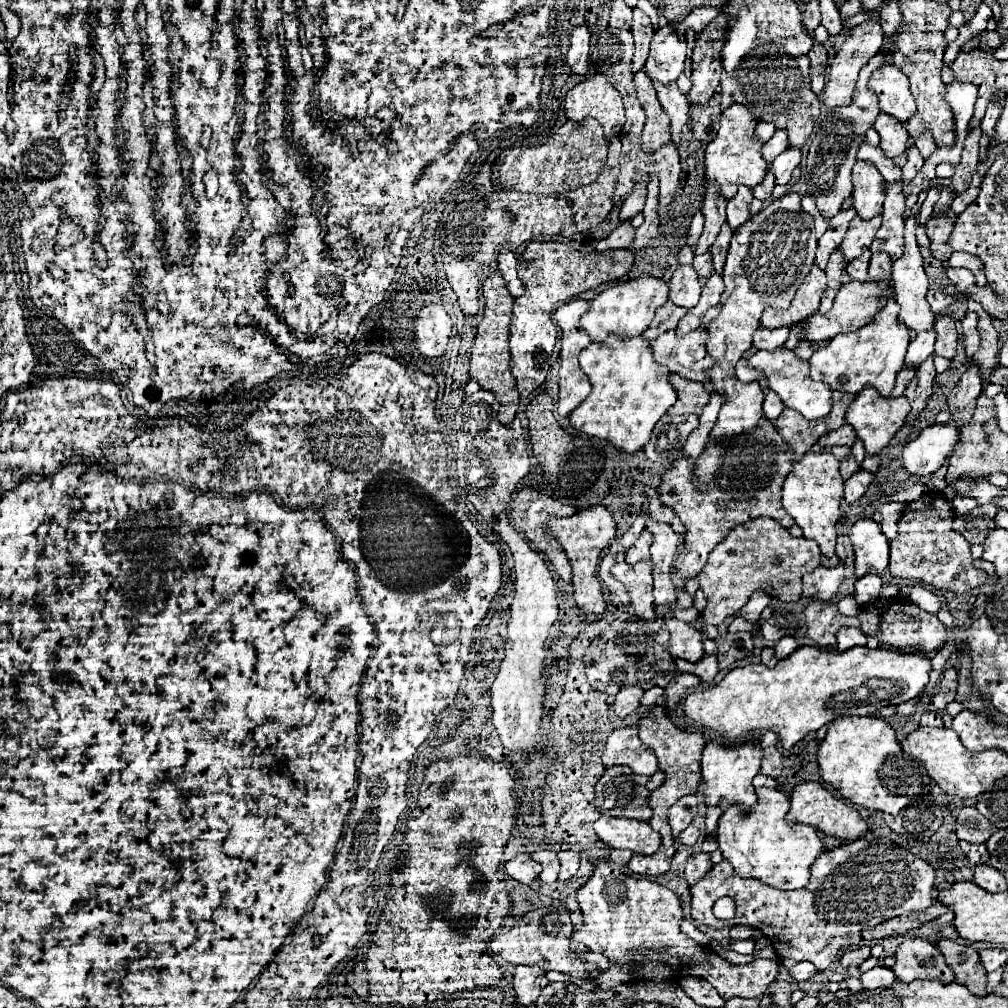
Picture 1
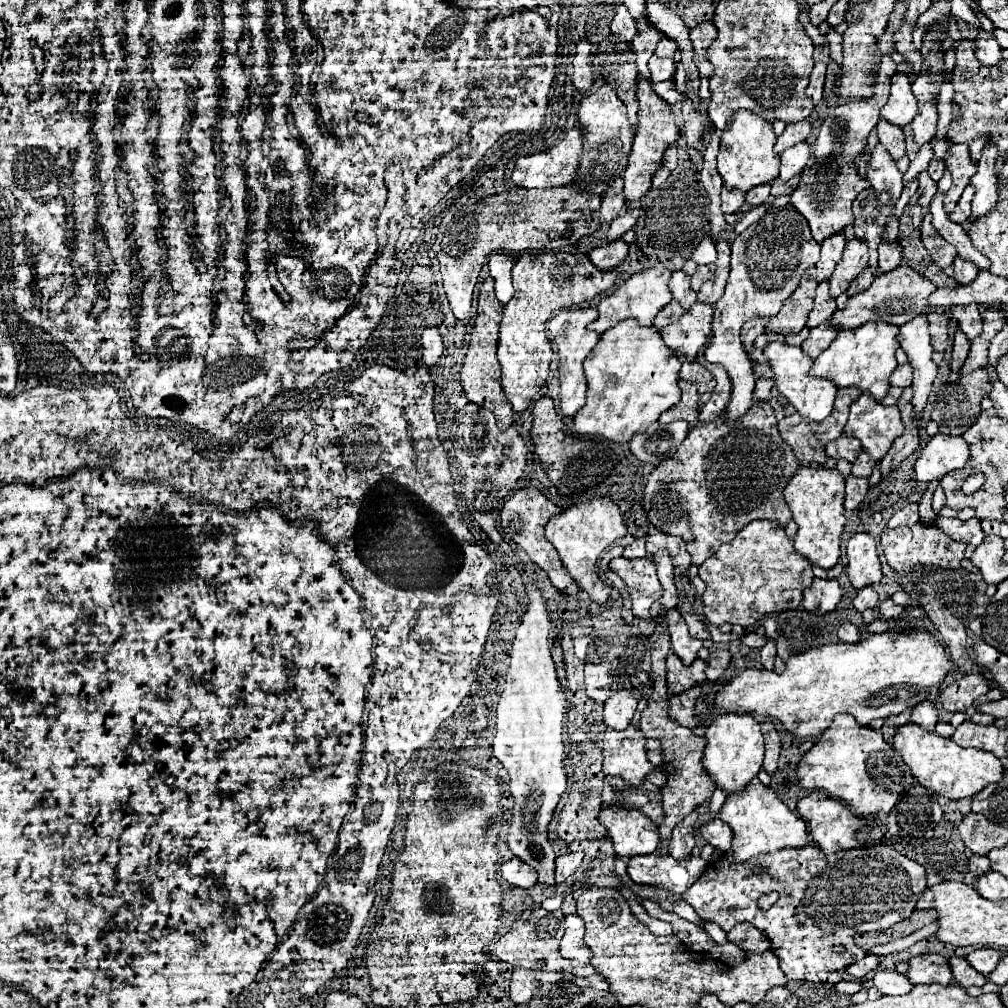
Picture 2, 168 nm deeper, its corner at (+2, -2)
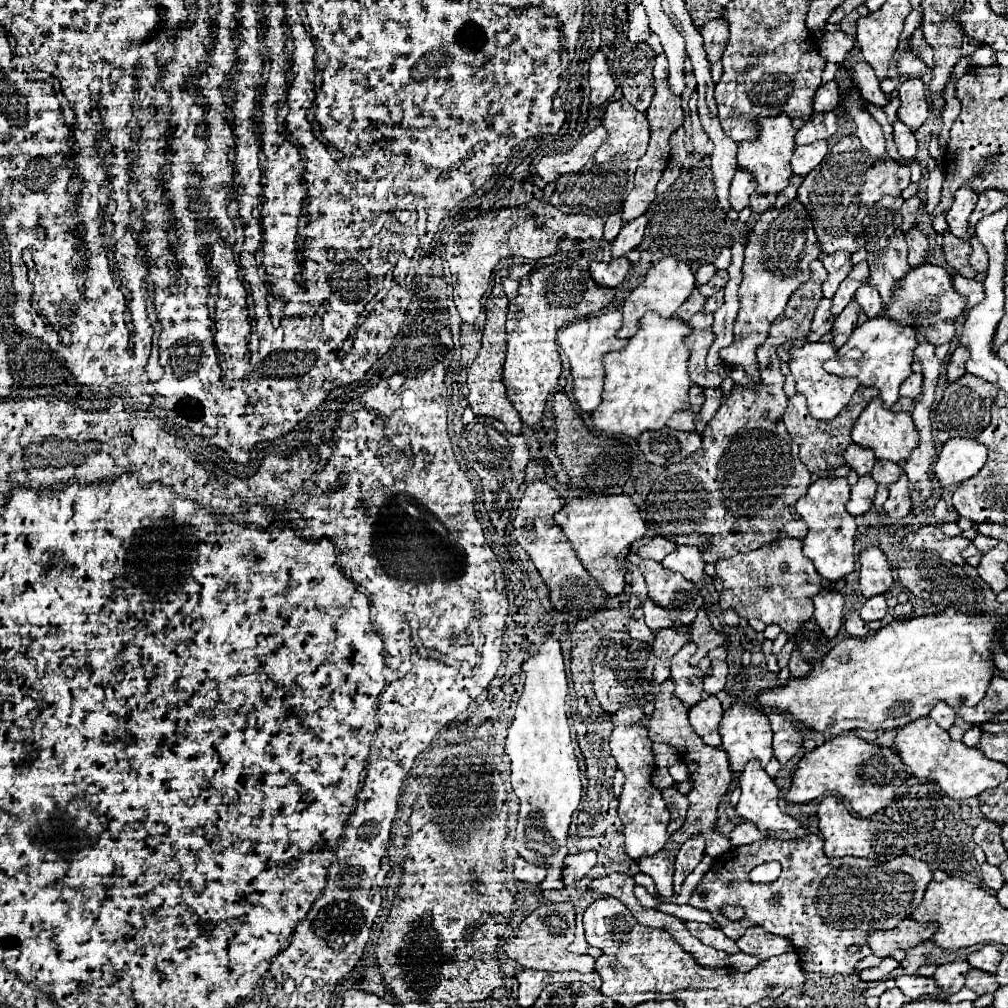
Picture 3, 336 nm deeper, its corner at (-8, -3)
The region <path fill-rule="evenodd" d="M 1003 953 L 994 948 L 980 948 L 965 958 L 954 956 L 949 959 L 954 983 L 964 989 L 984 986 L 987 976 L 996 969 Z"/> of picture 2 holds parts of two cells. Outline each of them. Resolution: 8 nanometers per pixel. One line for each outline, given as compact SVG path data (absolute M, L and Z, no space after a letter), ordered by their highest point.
M980 948L968 954L965 959L974 970L988 976L992 970L996 969L1002 955L1003 953L1000 950L994 948Z
M954 956L949 959L949 964L952 970L954 983L962 986L962 988L968 989L972 986L980 987L986 984L987 976L980 974L980 972L970 967L965 958Z

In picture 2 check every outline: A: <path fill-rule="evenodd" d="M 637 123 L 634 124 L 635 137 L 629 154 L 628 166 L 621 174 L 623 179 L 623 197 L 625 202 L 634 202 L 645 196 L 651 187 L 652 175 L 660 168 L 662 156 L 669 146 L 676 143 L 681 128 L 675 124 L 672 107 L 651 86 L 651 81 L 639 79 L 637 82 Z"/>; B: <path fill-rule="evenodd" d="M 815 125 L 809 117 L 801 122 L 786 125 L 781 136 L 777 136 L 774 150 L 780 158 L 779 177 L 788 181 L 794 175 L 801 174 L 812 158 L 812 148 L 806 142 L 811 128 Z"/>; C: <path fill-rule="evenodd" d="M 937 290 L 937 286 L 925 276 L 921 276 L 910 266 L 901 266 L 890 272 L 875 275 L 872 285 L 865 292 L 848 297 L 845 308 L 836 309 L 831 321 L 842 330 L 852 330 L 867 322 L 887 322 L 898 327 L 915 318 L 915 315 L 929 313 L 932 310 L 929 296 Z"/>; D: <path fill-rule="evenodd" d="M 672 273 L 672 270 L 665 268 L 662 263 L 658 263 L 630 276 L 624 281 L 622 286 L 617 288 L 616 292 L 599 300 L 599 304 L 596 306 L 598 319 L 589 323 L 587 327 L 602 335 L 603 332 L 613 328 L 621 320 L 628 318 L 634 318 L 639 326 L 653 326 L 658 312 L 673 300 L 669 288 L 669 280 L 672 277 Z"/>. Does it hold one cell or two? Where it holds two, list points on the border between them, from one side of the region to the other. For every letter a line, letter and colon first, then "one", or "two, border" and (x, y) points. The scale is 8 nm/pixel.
A: one
B: two, border (805, 141), (802, 140), (795, 143), (778, 154)
C: one
D: one

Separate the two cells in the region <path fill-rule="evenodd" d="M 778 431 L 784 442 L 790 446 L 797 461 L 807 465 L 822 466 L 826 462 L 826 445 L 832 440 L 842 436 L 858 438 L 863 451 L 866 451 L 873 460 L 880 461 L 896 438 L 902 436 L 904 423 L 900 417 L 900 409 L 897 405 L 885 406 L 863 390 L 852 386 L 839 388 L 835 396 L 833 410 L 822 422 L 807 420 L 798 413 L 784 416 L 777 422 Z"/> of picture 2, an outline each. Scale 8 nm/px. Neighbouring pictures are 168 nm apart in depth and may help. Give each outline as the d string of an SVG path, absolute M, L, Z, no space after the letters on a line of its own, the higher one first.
M852 386L849 388L839 388L835 396L833 410L822 422L814 422L807 420L798 413L784 416L777 422L778 431L784 442L790 446L792 453L796 456L797 461L807 465L822 466L826 462L827 454L825 452L826 445L832 440L842 436L844 425L849 416L849 409L852 402L863 394L863 390Z
M863 393L850 406L843 434L858 438L863 451L880 461L903 432L904 423L897 405L885 406Z

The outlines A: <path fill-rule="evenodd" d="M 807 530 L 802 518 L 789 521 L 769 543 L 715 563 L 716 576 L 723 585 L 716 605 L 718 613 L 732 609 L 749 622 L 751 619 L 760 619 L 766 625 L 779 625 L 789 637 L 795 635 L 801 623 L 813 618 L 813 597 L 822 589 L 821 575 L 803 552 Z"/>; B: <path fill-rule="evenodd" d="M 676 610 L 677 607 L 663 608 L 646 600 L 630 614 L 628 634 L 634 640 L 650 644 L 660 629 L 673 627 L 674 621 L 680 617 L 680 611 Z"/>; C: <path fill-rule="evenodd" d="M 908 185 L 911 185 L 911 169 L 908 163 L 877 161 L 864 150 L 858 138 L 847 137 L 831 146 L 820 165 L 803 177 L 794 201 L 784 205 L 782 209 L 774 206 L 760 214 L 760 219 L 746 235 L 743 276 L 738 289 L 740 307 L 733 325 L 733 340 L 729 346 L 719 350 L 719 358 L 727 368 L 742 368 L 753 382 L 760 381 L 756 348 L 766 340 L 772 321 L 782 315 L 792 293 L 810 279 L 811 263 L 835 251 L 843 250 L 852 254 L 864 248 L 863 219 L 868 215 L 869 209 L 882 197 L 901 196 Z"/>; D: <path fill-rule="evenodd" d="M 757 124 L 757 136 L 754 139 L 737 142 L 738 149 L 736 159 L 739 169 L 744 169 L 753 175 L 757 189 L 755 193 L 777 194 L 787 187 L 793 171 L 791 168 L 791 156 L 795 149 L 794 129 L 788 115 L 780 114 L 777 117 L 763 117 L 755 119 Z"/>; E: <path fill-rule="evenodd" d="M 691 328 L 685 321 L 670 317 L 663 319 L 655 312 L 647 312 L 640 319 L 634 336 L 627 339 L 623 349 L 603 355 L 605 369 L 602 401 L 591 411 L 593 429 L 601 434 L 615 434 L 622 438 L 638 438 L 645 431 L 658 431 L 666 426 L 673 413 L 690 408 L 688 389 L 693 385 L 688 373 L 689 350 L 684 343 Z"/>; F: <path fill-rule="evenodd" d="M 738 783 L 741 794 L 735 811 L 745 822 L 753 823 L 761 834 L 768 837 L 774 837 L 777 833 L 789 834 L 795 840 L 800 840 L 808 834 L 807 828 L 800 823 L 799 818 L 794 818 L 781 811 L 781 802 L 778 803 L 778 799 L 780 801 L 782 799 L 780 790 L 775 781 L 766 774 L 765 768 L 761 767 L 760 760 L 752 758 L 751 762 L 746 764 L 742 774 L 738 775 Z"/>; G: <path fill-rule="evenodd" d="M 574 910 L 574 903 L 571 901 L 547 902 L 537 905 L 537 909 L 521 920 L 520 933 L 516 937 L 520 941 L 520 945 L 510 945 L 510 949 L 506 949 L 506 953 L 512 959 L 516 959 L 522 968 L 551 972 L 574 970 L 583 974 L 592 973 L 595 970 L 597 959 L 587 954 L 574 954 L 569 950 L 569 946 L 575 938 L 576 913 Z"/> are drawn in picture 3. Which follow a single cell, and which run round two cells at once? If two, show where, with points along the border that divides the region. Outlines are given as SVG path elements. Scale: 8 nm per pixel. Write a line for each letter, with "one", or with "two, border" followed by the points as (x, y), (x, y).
A: two, border (779, 531), (783, 535), (788, 534), (802, 539)
B: two, border (643, 605), (644, 622), (654, 634)
C: two, border (797, 197), (812, 222), (813, 231), (824, 254)
D: one
E: one
F: one
G: one

